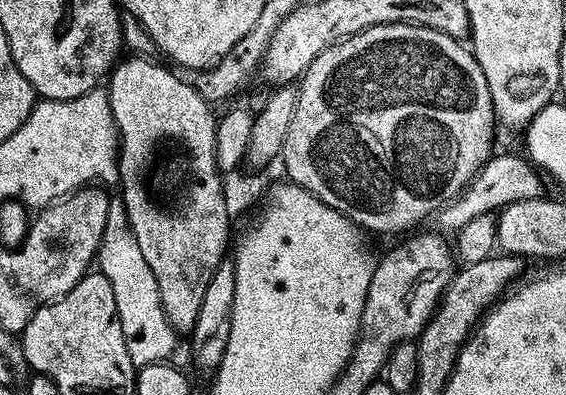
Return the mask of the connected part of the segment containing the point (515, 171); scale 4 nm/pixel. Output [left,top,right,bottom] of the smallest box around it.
[435,152,542,232]

